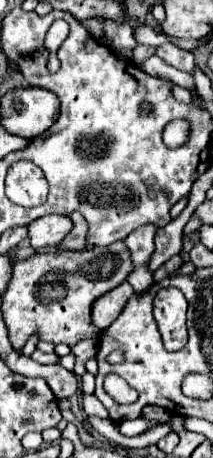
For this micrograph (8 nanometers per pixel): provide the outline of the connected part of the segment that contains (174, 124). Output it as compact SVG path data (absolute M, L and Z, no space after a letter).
M174 120L166 125L162 138L166 146L170 148L181 147L188 141L190 125L186 120Z

